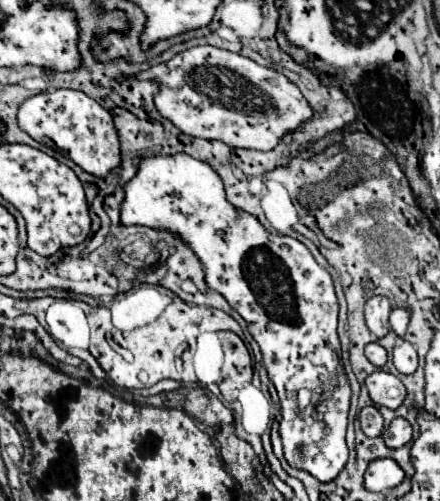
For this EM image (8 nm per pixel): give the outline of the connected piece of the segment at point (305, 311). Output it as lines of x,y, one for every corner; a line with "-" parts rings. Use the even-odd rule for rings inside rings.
187,153
157,155
143,159
143,169
137,169
135,177
125,189
121,203
121,225
143,225
157,231
169,231
177,235
203,263
205,283
209,289
221,293
227,303
247,321
249,333
257,341
263,353
263,365
273,381
281,401
281,439
285,459
291,467
309,471
319,481
333,481
347,463
347,413
351,387
341,363
341,345
337,337
337,295
331,275
313,259
311,251
293,237
269,233
257,217
233,207
225,199
225,187
215,169
-
299,389
311,389
309,409
299,413
297,393

